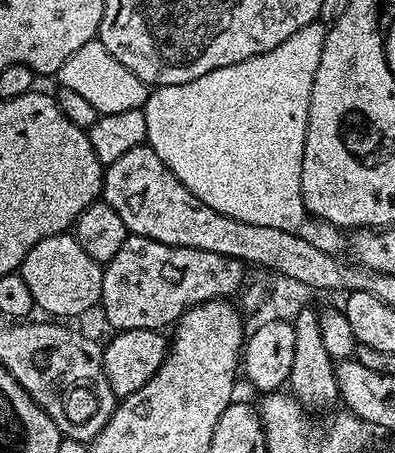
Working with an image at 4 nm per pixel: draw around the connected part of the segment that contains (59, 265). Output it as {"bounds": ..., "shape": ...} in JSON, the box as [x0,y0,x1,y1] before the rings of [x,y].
{"bounds":[20,234,102,317],"shape":[[[62,234],[43,238],[23,258],[20,269],[23,282],[31,290],[31,298],[38,309],[50,312],[50,317],[81,316],[84,312],[96,309],[101,303],[102,265],[96,264],[79,246],[76,235]]]}

